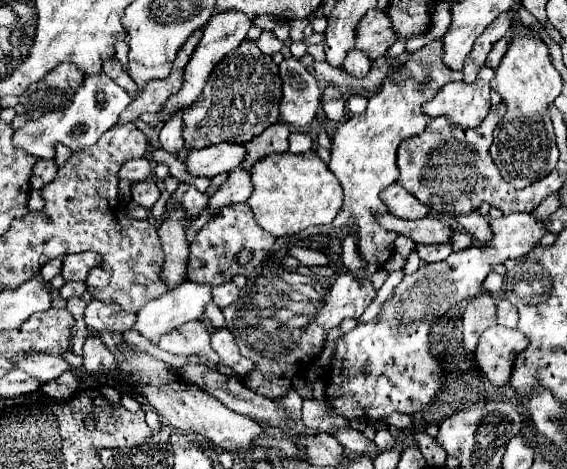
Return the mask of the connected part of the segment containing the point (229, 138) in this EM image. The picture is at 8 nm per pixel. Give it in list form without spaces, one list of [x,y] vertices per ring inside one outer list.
[[[243,42],[227,54],[209,74],[209,80],[193,106],[183,112],[183,140],[187,150],[201,150],[211,144],[247,144],[265,128],[279,122],[281,76],[271,56],[265,56],[255,42]]]

